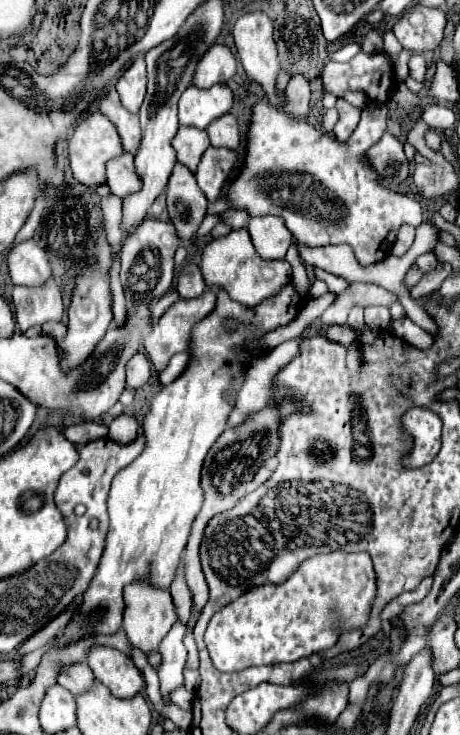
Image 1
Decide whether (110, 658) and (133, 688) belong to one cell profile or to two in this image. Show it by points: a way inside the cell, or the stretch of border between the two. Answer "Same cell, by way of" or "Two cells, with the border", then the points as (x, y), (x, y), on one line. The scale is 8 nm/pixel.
Same cell, by way of (112, 669)

